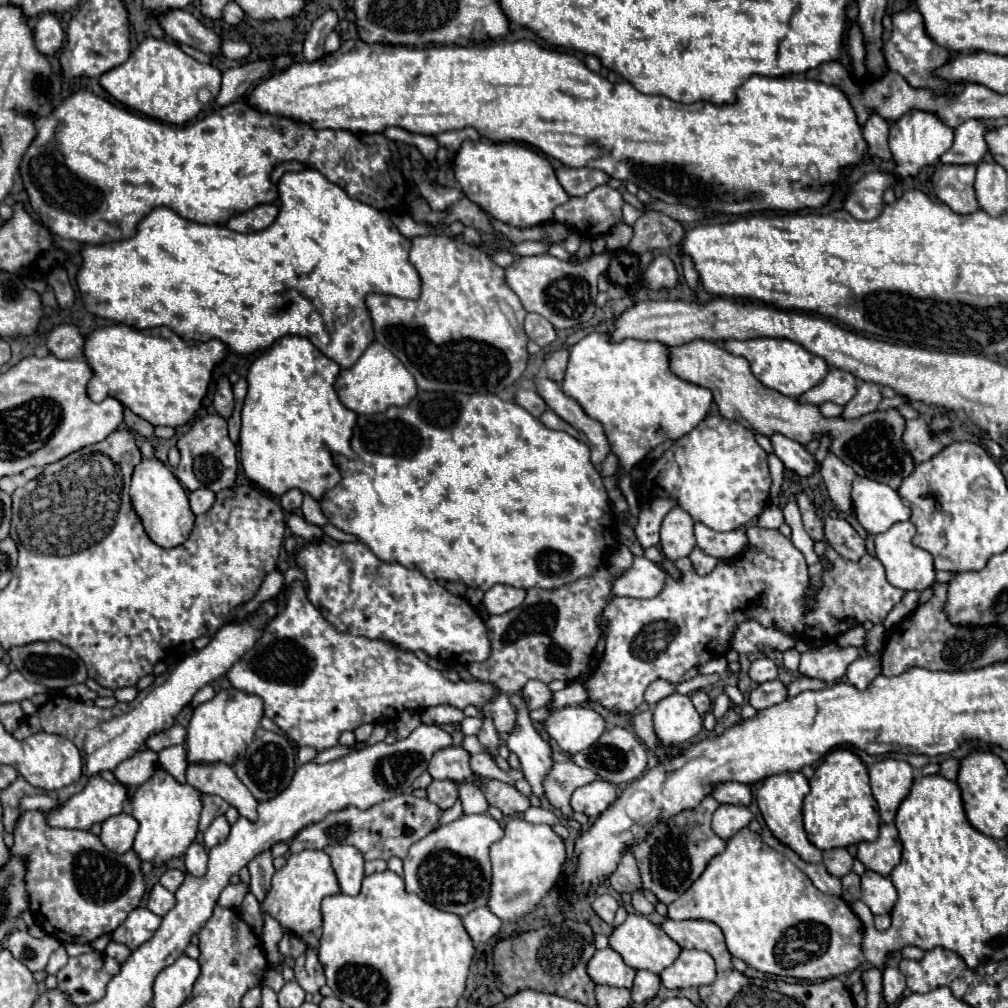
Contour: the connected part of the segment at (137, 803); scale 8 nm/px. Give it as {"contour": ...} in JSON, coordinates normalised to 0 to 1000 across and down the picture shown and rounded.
{"contour":[[[161,762],[155,768],[137,780],[131,790],[131,810],[137,813],[137,825],[133,833],[133,845],[141,855],[151,855],[153,859],[165,859],[171,851],[181,849],[187,839],[192,835],[198,813],[198,786],[188,778],[175,776]]]}

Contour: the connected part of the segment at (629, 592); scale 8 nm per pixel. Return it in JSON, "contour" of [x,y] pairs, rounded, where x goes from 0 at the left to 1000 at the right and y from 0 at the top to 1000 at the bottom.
{"contour":[[[629,552],[623,565],[607,575],[607,591],[647,593],[659,583],[659,567],[639,552]]]}

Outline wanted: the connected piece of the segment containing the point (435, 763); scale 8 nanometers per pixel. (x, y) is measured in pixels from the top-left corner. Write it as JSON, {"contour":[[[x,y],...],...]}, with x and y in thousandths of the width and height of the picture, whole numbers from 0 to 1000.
{"contour":[[[440,742],[435,744],[425,756],[425,768],[433,774],[458,776],[468,770],[464,758],[464,746],[460,742]]]}

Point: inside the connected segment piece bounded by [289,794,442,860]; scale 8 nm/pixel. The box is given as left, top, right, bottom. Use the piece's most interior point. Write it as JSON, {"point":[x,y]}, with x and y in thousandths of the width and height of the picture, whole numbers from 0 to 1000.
{"point":[397,815]}

